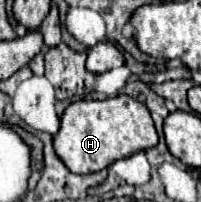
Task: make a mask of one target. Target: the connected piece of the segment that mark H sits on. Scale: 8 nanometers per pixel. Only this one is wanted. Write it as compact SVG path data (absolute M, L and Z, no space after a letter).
M117 95L103 101L83 99L71 103L61 117L61 127L53 137L53 147L69 171L75 175L85 175L101 171L117 159L155 147L157 139L159 137L149 109L129 95Z

